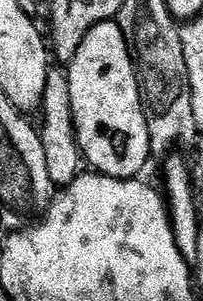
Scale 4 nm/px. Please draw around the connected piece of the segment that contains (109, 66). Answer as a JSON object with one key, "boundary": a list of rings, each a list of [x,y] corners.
{"boundary":[[[105,21],[92,31],[80,43],[80,51],[68,63],[70,90],[72,91],[72,115],[74,116],[74,134],[78,136],[78,146],[82,148],[85,164],[91,170],[106,177],[115,177],[125,181],[137,178],[138,173],[152,157],[146,111],[142,96],[138,90],[138,80],[134,70],[134,58],[122,34],[122,28],[114,21]]]}

